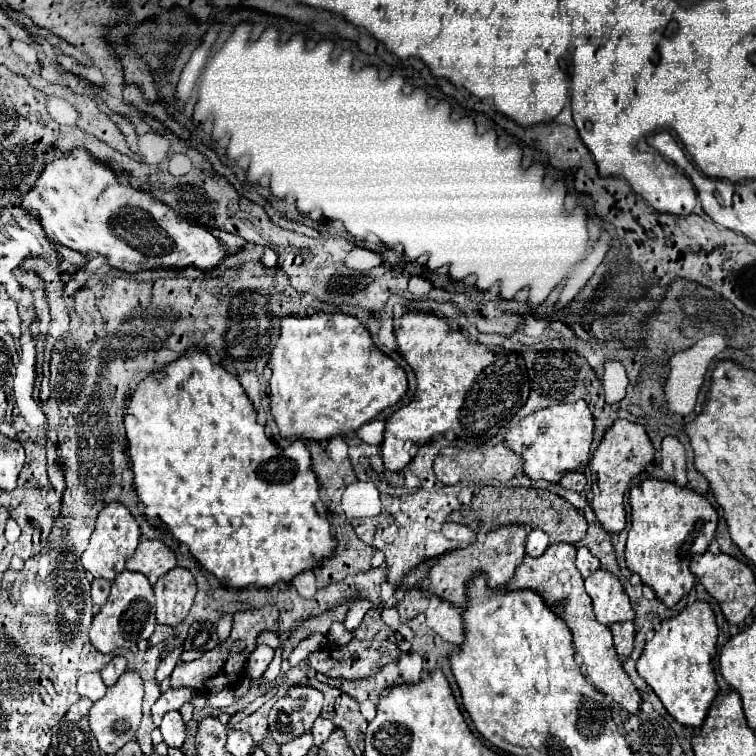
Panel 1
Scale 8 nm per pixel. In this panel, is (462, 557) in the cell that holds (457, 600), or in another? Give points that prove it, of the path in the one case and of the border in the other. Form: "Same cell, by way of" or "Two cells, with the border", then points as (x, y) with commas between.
Same cell, by way of (460, 579)

